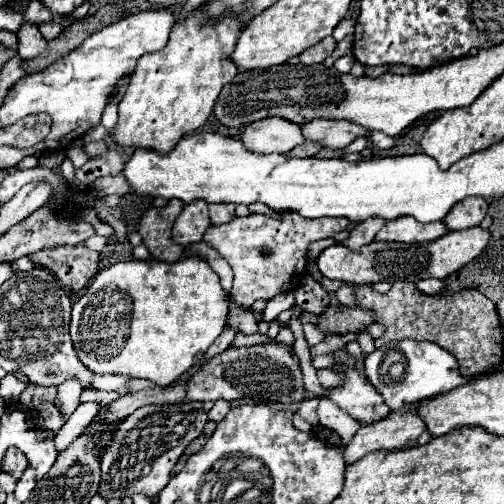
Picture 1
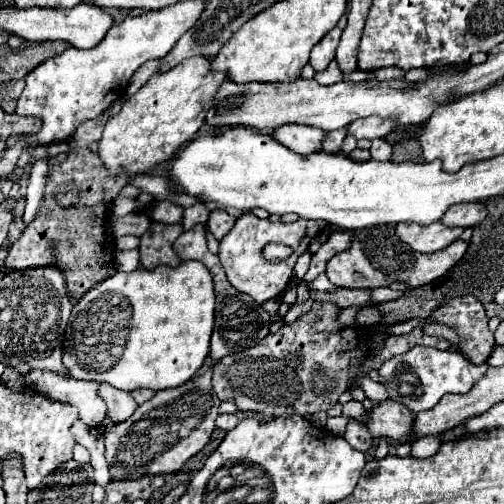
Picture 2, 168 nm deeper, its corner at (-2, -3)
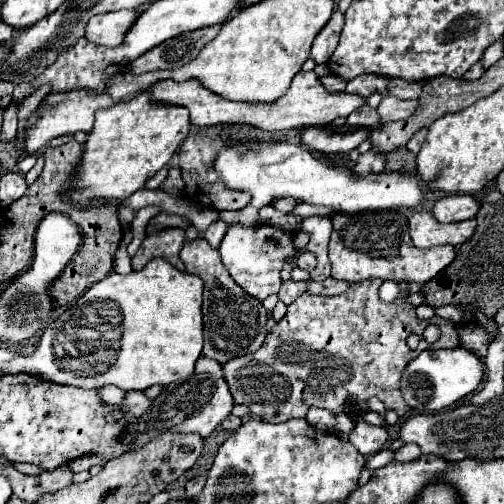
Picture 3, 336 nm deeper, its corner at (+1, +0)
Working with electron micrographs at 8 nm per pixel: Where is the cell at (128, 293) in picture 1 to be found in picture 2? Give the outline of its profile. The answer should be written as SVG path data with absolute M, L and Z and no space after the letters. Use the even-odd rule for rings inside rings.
M191 261L191 263L181 263L179 267L155 267L151 271L147 269L135 269L131 273L115 273L113 277L97 283L93 289L89 289L71 309L71 317L69 323L65 327L65 339L63 339L63 365L69 373L69 377L73 379L85 379L85 381L103 381L109 383L117 389L123 391L135 391L141 387L153 389L153 391L161 391L161 389L169 389L169 387L179 387L185 381L189 381L195 371L203 365L205 358L209 355L209 339L211 339L211 331L213 331L213 311L215 311L215 293L213 293L213 279L211 273L207 271L207 267L203 267L203 263L199 261Z

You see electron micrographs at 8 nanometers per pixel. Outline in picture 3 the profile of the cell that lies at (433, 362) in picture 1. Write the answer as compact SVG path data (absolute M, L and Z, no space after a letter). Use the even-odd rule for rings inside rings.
M464 348L420 352L420 356L408 362L408 368L404 368L400 378L400 390L402 390L404 402L410 404L410 408L418 412L434 414L456 404L466 394L474 392L480 386L482 378L484 378L482 360Z

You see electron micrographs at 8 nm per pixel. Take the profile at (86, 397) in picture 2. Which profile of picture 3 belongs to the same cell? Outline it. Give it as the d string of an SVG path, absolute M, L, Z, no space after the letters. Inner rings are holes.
M104 386L104 388L98 388L96 392L104 404L116 404L118 406L120 400L124 398L124 390L120 390L116 386Z

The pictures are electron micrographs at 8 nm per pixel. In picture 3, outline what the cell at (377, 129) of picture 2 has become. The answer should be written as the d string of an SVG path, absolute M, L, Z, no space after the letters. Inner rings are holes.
M388 94L382 98L376 112L380 116L380 124L388 124L388 122L408 118L416 110L416 106L418 106L418 100L400 100L400 98Z

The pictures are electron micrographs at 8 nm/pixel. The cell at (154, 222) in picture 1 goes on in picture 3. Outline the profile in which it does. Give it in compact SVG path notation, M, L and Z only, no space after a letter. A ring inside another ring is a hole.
M164 228L160 232L148 234L132 258L132 268L142 270L152 258L164 258L174 268L184 270L184 264L178 260L180 258L178 252L180 252L182 242L184 242L184 230L182 228Z

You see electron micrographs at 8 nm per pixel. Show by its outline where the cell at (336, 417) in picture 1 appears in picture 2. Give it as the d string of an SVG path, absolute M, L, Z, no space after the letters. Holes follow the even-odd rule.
M355 419L349 421L343 437L351 443L351 447L355 447L359 451L369 451L369 447L373 445L373 437L371 437L369 429L361 421L355 421Z

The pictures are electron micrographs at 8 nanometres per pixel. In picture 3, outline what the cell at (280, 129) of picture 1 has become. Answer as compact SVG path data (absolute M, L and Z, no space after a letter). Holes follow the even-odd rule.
M300 128L300 142L312 152L320 154L348 154L350 150L358 148L362 140L370 136L366 128L352 130L352 132L332 132L324 128Z

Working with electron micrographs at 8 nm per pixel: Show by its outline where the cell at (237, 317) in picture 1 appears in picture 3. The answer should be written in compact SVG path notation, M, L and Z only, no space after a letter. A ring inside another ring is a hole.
M204 238L184 242L180 250L180 260L190 274L196 274L204 280L204 356L218 360L220 364L256 352L266 338L266 320L268 314L260 300L246 294L224 268L218 250L210 248Z

